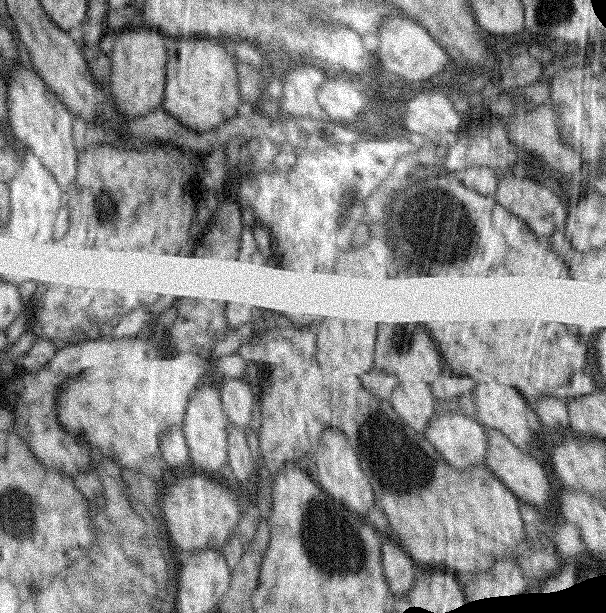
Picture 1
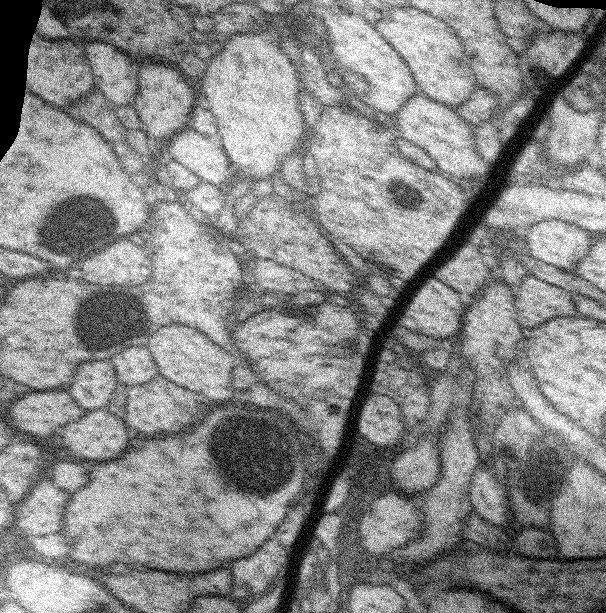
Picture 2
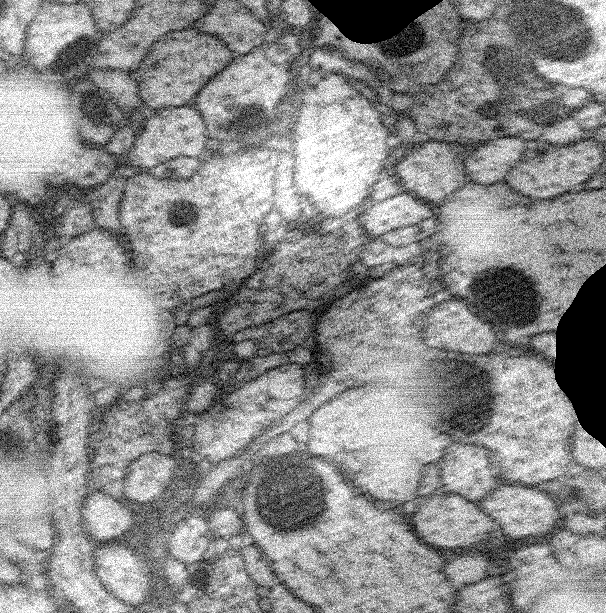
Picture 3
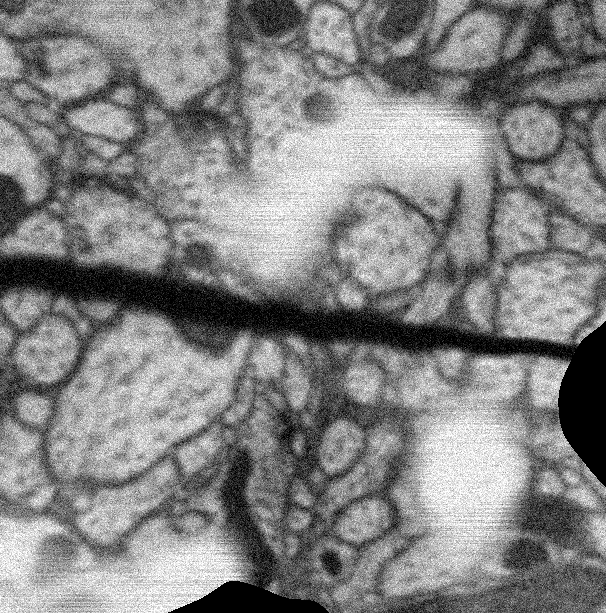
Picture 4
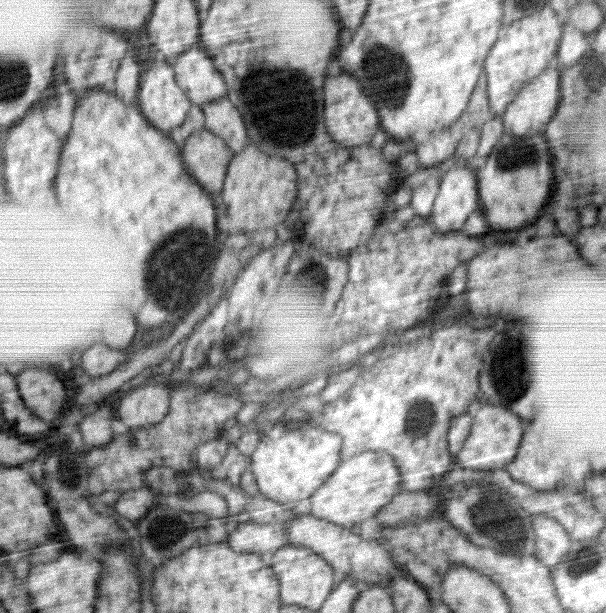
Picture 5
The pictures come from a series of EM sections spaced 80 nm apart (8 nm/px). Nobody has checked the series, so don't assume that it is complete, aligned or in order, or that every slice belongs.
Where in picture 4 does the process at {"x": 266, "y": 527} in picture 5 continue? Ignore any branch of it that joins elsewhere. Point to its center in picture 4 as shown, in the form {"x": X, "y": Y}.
{"x": 478, "y": 302}

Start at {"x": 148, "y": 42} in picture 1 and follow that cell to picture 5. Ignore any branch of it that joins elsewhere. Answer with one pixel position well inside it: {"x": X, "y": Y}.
{"x": 362, "y": 483}

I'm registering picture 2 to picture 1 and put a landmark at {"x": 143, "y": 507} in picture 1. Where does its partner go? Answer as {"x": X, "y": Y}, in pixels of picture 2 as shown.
{"x": 179, "y": 61}

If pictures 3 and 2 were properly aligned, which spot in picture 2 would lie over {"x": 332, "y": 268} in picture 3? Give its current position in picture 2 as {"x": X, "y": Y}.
{"x": 245, "y": 218}

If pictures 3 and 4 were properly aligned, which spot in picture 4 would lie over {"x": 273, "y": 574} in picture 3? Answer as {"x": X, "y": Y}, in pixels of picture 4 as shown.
{"x": 221, "y": 413}

